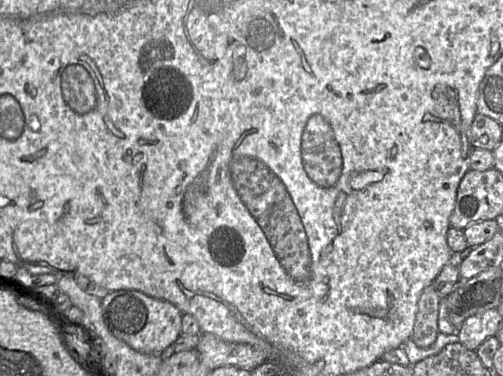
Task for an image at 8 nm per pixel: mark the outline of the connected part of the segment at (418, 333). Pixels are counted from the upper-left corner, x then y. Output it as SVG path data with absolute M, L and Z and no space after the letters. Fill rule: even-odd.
M433 284L424 288L417 305L411 339L420 348L431 346L439 333L438 313L440 297Z

